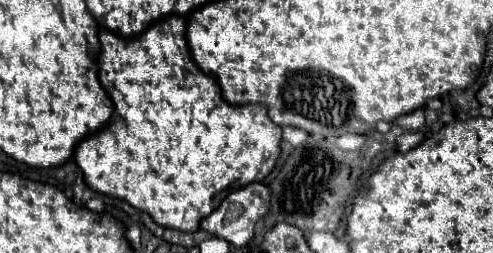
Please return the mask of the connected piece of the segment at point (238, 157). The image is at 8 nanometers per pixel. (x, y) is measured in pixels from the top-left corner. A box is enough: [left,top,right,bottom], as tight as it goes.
[74,16,282,232]

